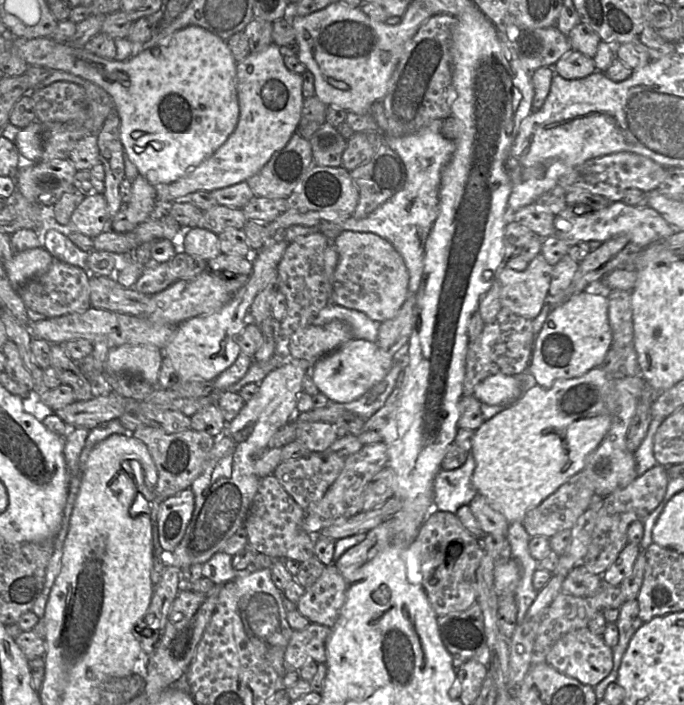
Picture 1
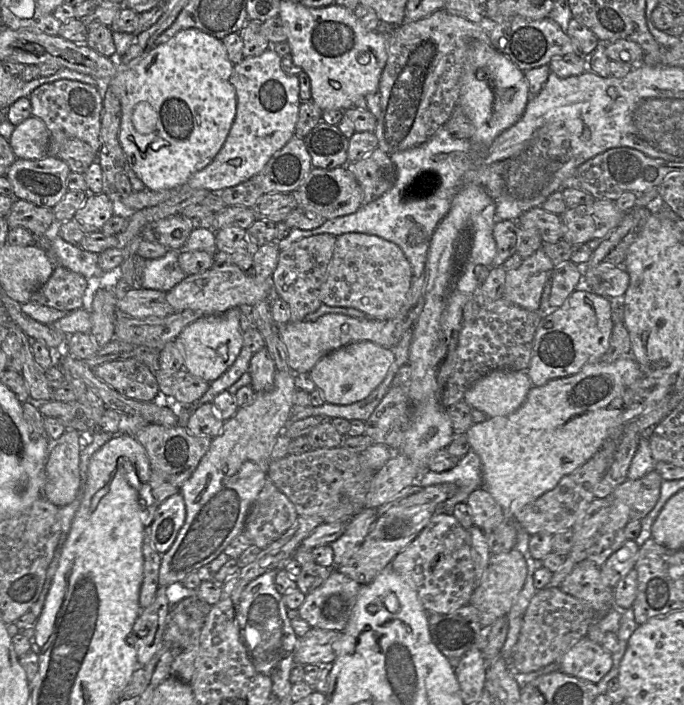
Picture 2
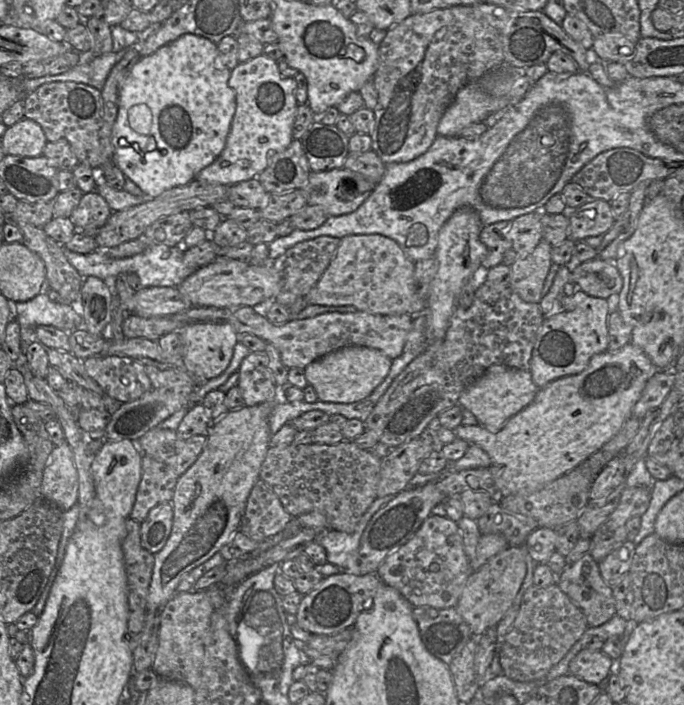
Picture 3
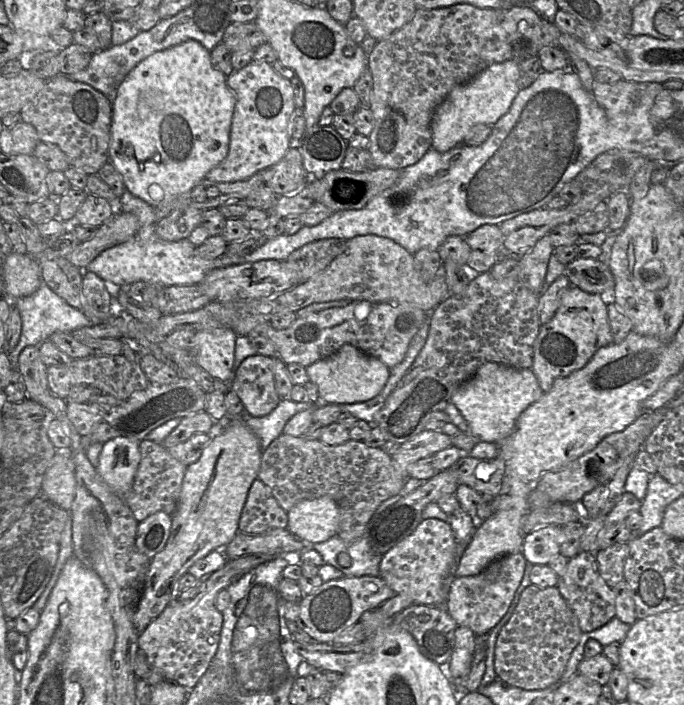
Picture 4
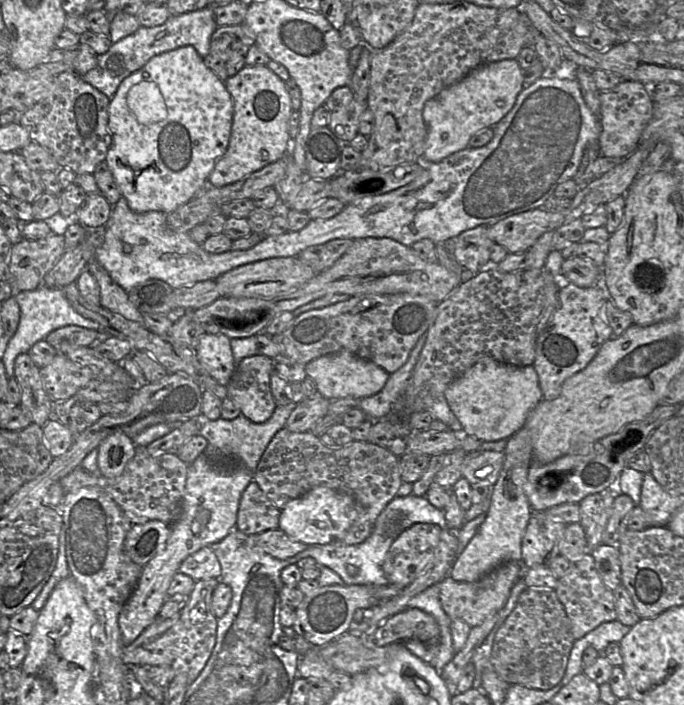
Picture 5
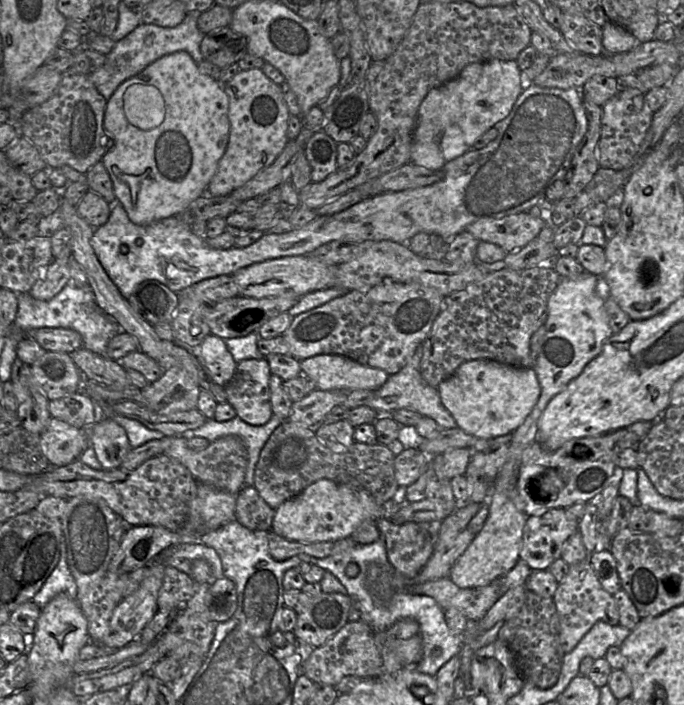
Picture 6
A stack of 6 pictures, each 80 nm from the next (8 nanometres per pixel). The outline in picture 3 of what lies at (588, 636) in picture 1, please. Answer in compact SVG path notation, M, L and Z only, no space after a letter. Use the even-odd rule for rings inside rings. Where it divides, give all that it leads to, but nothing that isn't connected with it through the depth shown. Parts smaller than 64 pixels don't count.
M584 648L570 662L569 674L585 682L603 686L615 670L615 662L601 650L591 651Z

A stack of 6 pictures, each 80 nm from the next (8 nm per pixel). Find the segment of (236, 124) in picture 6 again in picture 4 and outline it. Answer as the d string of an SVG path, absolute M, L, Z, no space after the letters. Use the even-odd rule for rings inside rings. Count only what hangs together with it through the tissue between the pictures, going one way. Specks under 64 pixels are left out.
M252 60L245 67L234 70L227 77L226 84L235 96L235 108L228 154L205 177L214 182L246 180L277 164L292 145L291 118L296 107L289 79L279 75L271 64Z

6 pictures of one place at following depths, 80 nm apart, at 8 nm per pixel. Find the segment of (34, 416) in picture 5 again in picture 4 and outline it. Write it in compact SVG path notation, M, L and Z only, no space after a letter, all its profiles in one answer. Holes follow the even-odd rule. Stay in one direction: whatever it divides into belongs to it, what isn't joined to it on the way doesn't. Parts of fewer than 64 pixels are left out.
M38 346L24 348L19 355L17 369L22 375L27 397L40 403L42 395L50 391L47 366L41 360Z

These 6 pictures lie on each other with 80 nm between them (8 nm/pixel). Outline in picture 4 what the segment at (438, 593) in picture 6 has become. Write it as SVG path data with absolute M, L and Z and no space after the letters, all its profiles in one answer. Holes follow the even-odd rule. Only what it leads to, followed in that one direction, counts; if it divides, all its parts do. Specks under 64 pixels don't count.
M522 552L507 554L490 563L480 574L456 577L450 585L446 610L458 626L470 628L478 637L485 637L508 611L526 568Z

